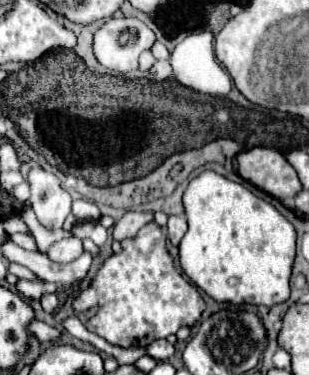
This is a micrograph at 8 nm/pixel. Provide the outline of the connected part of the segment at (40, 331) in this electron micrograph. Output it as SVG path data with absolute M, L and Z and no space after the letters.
M35 320L35 322L31 324L31 334L33 334L35 338L39 338L41 342L57 342L59 336L61 336L61 332L59 332L57 328L47 326L45 322L39 322L39 320Z

